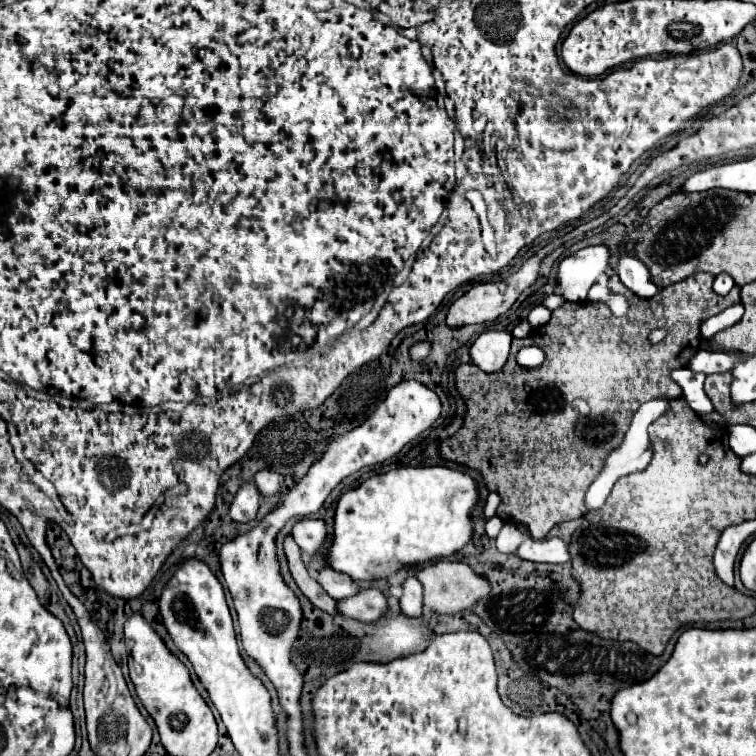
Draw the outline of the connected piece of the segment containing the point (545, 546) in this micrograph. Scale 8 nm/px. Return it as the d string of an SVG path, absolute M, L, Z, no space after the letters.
M561 538L527 540L517 548L515 554L531 562L549 562L549 564L565 564L571 560L569 544L563 542Z

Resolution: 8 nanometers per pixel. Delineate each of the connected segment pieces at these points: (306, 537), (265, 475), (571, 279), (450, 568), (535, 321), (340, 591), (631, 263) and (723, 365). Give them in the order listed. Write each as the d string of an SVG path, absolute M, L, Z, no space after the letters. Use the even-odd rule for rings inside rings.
M303 520L293 528L291 536L307 556L315 556L327 542L327 524L325 520Z
M261 470L255 476L255 484L257 484L261 498L271 498L271 496L277 496L281 492L283 476L273 472L273 470Z
M605 244L587 246L559 264L559 286L567 302L583 302L589 288L607 272L611 250Z
M435 562L427 564L417 572L417 580L423 584L423 604L429 606L435 614L459 614L469 612L473 604L487 598L491 592L491 582L471 570L471 566L463 562Z
M537 304L537 306L529 312L529 316L527 316L527 320L529 320L529 324L531 324L533 328L539 328L539 326L547 324L549 318L551 318L551 310L549 310L547 306L543 306L543 304Z
M323 568L319 572L317 580L323 586L323 590L335 600L343 600L343 598L355 596L359 592L359 584L353 578L349 578L343 572L337 572L333 568Z
M625 252L619 260L619 278L629 290L633 290L641 298L651 298L659 290L657 284L651 280L651 270L641 260L631 258Z
M701 350L699 354L695 354L695 358L691 358L689 368L695 372L703 372L703 374L727 372L739 362L739 358L743 358L743 354L739 354L737 350L733 350L733 352L705 352L705 350Z

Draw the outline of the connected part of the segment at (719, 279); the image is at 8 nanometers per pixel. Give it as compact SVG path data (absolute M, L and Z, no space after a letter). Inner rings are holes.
M719 274L719 276L715 276L715 284L713 284L713 290L717 292L717 294L721 294L721 296L725 296L731 288L733 288L733 280L731 280L731 276L729 274Z

